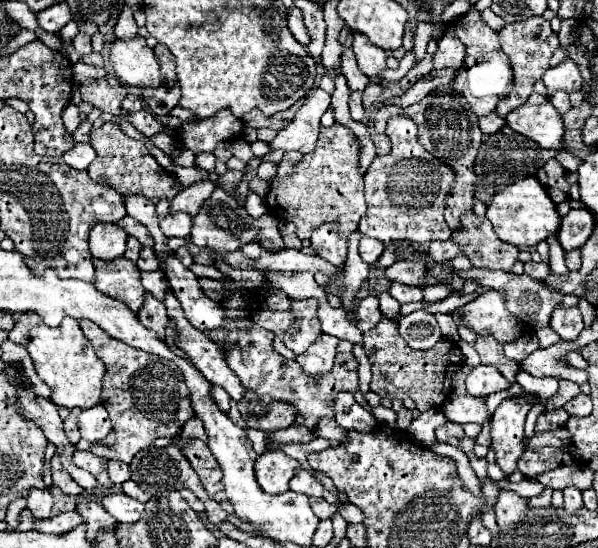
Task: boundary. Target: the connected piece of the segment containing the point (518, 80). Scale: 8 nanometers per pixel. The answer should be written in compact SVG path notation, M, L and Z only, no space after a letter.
M531 16L529 20L523 20L523 22L505 24L499 30L499 42L501 42L501 50L509 56L511 68L513 68L513 90L507 98L503 98L497 104L497 114L505 118L511 110L527 102L529 94L533 92L533 84L545 74L545 70L549 68L549 58L561 44L559 44L559 36L551 30L549 22L543 16Z

